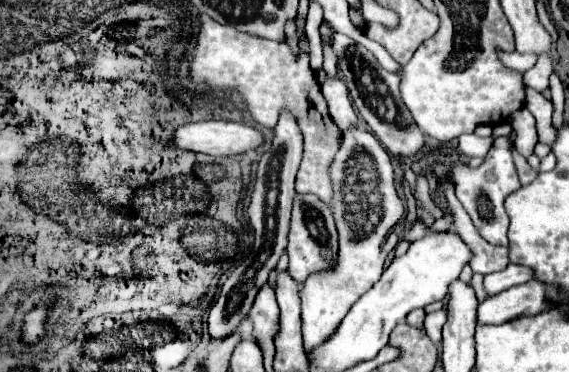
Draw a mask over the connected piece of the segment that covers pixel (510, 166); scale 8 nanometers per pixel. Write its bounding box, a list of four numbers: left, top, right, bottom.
[452,135,520,245]

